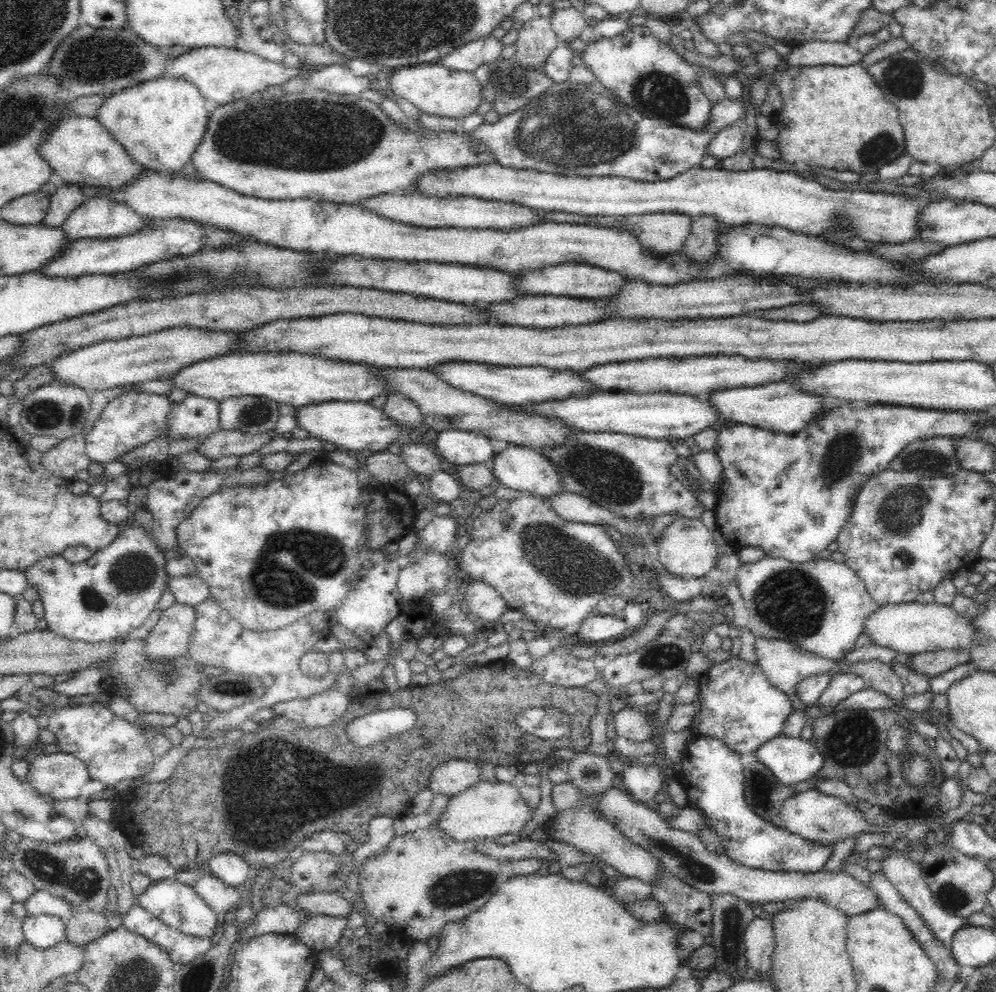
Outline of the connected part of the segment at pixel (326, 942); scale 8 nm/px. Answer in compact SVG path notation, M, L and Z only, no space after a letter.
M313 915L306 922L300 922L294 936L315 952L320 952L322 948L332 948L341 940L347 920L344 916Z

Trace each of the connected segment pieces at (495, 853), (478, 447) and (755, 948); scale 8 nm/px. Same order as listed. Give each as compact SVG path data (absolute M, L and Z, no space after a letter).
M476 839L475 847L478 852L488 855L497 861L522 860L522 859L550 859L556 858L554 852L550 852L541 842L532 839L519 839L508 845L496 843L494 839Z
M448 429L438 431L436 438L431 438L430 445L450 464L465 465L485 463L496 455L490 438L486 435L467 430Z
M758 913L746 927L743 942L747 966L762 975L770 974L775 943L769 918Z

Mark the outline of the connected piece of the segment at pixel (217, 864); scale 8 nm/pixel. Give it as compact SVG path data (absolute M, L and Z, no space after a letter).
M228 852L216 854L208 862L207 870L231 887L246 885L248 878L255 872L242 856L228 854Z

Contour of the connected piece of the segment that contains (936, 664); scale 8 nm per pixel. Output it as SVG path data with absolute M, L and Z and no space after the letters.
M938 650L934 652L912 655L910 667L919 675L934 677L958 664L972 664L972 657L968 650Z

